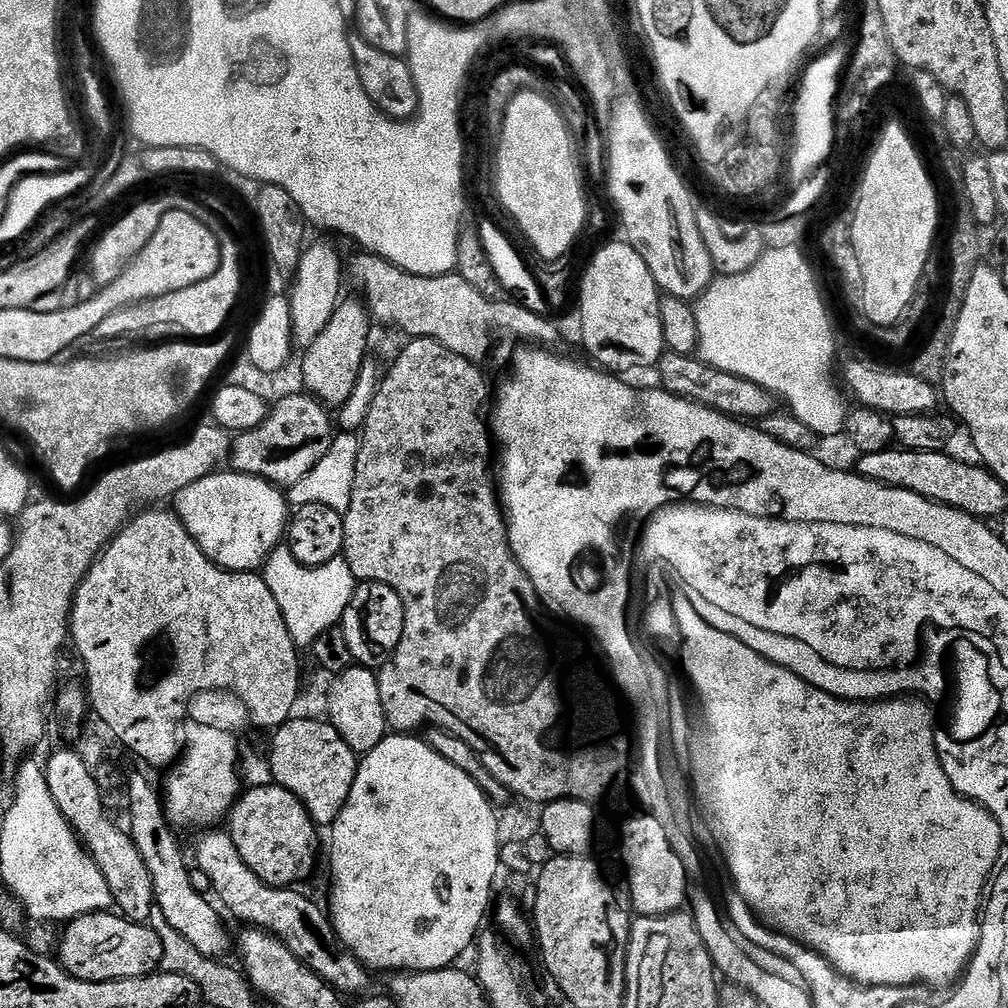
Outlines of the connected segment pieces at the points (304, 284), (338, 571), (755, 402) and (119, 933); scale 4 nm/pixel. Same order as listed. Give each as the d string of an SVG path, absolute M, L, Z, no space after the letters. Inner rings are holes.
M309 243L304 251L300 253L300 265L296 267L294 273L294 281L296 285L290 291L290 299L292 301L292 335L295 343L301 346L309 346L320 334L326 330L326 326L331 322L332 316L335 314L338 305L341 303L340 297L340 279L343 278L346 268L340 265L340 256L328 244L312 244Z
M286 546L272 552L262 569L262 575L266 586L270 586L270 594L274 594L274 602L278 602L278 610L282 610L290 638L300 650L311 649L312 643L326 629L337 627L343 621L344 611L356 593L358 583L356 575L342 558L320 564L316 568L308 568L297 562Z
M665 351L660 357L658 371L661 380L659 383L665 392L693 400L696 404L712 408L724 416L731 416L734 420L758 422L778 408L777 397L762 386L750 382L750 378L742 378L738 374L718 370L713 364L707 364L705 360L695 355L683 356L677 352Z
M115 911L87 913L67 921L58 936L58 963L69 975L86 982L129 980L150 976L161 967L164 944L155 927L133 924Z

